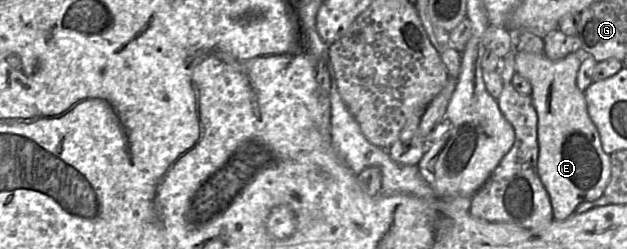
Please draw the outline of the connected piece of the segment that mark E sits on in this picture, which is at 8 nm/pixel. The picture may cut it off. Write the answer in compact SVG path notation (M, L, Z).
M582 48L556 61L549 59L544 53L516 52L515 55L515 71L527 78L532 85L530 97L538 117L538 175L549 195L553 218L557 221L569 218L579 204L601 197L611 175L610 155L602 149L598 130L588 114L584 91L576 84L579 67L587 55Z

